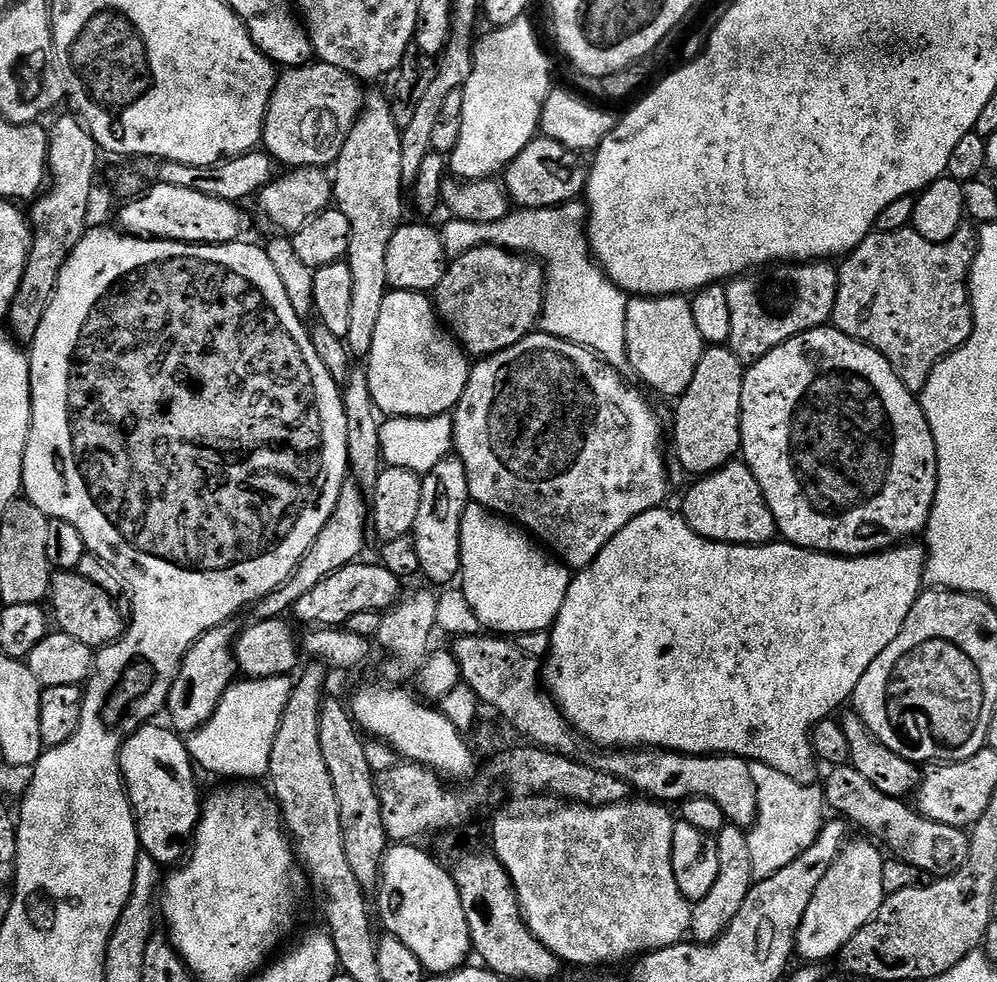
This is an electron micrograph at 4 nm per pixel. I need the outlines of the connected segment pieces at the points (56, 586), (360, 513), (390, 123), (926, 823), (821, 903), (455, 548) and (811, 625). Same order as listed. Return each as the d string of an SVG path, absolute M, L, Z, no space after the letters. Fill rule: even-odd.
M56 570L51 573L51 615L57 629L78 642L86 642L93 650L105 648L120 639L126 631L126 622L116 609L110 593L84 578L77 570Z
M345 480L342 493L339 494L338 505L334 508L334 514L329 522L322 528L321 534L315 539L314 546L304 555L304 560L296 568L296 572L276 592L271 592L265 600L258 605L259 615L264 618L280 618L285 615L284 611L291 609L302 598L302 594L310 594L322 578L330 578L342 566L355 564L361 559L364 552L364 528L368 526L368 504L363 488L356 480Z
M369 95L364 101L364 110L356 119L354 130L350 130L346 146L342 148L342 154L336 159L334 165L332 199L335 207L339 208L342 214L346 214L346 219L350 222L350 246L346 263L350 266L354 286L351 290L350 330L346 343L349 353L356 358L371 357L374 338L378 330L378 317L382 314L382 302L386 302L390 291L386 278L386 249L390 246L390 238L394 238L394 234L406 220L404 216L406 185L402 178L401 131L392 117L389 97Z
M851 763L833 767L829 772L832 773L822 780L827 807L831 811L833 808L836 811L833 813L849 825L869 828L873 832L871 835L885 849L888 847L895 859L918 866L918 870L926 870L933 878L950 876L968 861L970 836L965 829L934 822L916 811L915 807L908 805L907 808L904 800L895 800L890 798L890 794L882 794L882 790L877 790L864 775L858 774Z
M853 839L846 843L840 857L826 870L826 878L818 882L818 890L814 890L814 898L810 898L810 906L806 906L806 914L796 932L794 952L799 959L801 956L801 961L828 962L831 956L832 959L839 957L846 942L878 914L886 895L882 886L885 857L880 856L881 849L868 840Z
M449 454L434 466L434 470L423 473L422 503L418 509L418 522L414 522L411 536L418 546L420 570L429 585L452 586L457 583L462 562L462 516L470 503L466 466L459 456Z
M661 506L646 514L638 514L638 518L622 526L622 530L602 546L602 554L598 554L588 568L579 569L569 579L566 602L562 602L562 610L558 610L558 618L550 629L548 655L542 668L547 695L556 701L560 713L585 741L600 750L647 746L665 748L668 752L685 752L691 756L741 756L751 763L765 763L789 778L811 781L814 726L818 721L839 713L845 707L843 704L851 701L858 682L862 682L862 674L870 670L870 662L874 662L874 658L878 658L878 654L898 638L898 630L902 630L926 584L924 568L928 564L928 553L925 545L905 542L886 552L872 552L868 556L838 556L831 552L799 548L787 542L759 546L719 544L702 538L690 530L683 515L676 513L675 516L666 509Z

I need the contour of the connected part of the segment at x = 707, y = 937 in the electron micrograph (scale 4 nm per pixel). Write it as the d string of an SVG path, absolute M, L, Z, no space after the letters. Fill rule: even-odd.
M725 823L724 829L715 833L715 837L718 846L718 879L714 881L714 887L710 889L710 894L706 894L706 898L692 904L690 936L697 944L713 944L731 926L754 883L748 832L736 824Z

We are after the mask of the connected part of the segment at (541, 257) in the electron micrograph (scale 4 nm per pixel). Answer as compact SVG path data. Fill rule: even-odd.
M577 198L549 208L516 208L506 214L506 218L498 218L498 222L466 222L448 218L444 228L439 229L440 237L449 257L455 258L461 252L469 252L479 248L481 244L496 244L509 252L527 254L544 265L546 283L544 285L544 309L540 315L539 331L577 344L583 348L591 348L600 359L605 360L611 368L624 370L628 368L628 351L626 350L626 310L629 297L618 285L604 273L596 262L592 248L588 244L588 206L583 199Z

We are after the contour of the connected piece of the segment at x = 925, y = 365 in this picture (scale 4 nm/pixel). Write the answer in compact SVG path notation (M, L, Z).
M968 222L961 224L954 238L946 242L926 242L926 238L913 232L911 227L897 232L873 230L851 254L843 257L841 264L844 265L839 265L838 298L834 302L831 327L878 350L878 354L894 366L898 378L902 378L913 394L923 392L934 366L964 345L972 333L974 318L970 277L978 232L971 226Z

